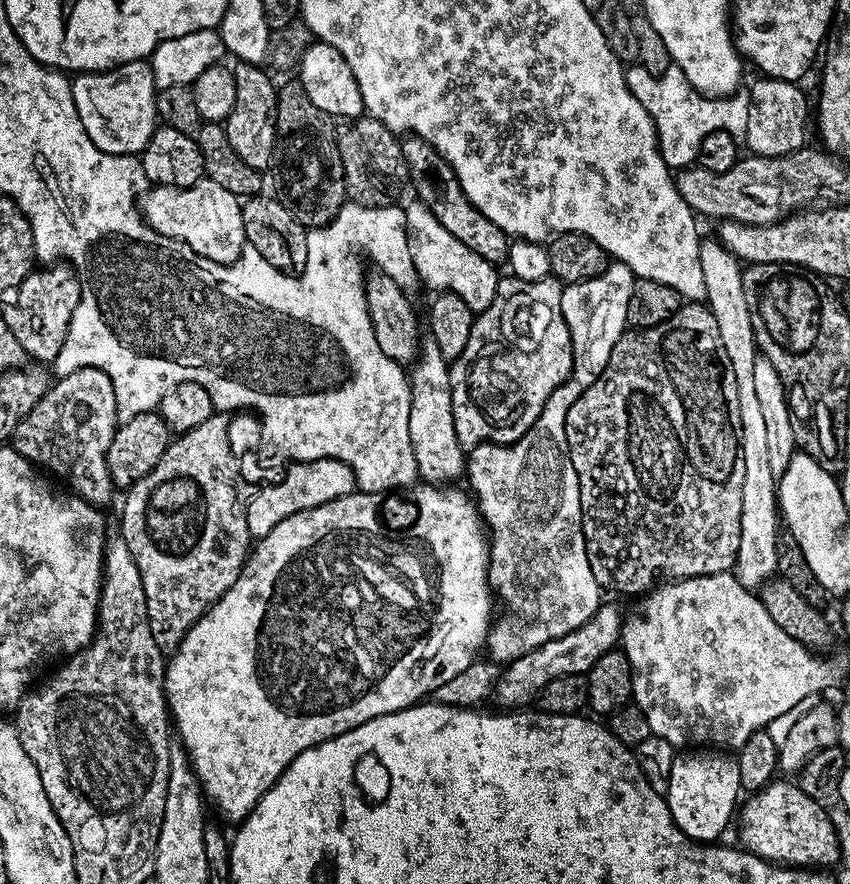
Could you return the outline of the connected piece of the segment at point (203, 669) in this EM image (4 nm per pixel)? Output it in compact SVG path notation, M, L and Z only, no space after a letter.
M417 482L405 487L403 490L389 490L387 492L361 492L357 490L345 496L339 496L337 500L331 500L322 506L314 506L310 510L302 510L298 514L278 522L278 526L274 526L274 530L270 530L270 534L261 536L255 541L254 547L249 551L248 558L244 562L244 571L236 579L234 586L230 586L230 590L226 590L226 594L222 594L222 598L218 603L213 604L205 612L204 617L190 631L184 634L184 641L180 643L175 652L171 653L164 670L164 698L168 705L171 719L174 721L175 735L176 732L180 735L177 736L179 743L184 745L184 750L188 754L189 761L196 774L196 782L200 785L201 793L207 797L210 804L210 799L212 799L213 806L226 819L239 822L245 820L251 812L254 812L256 803L264 797L266 790L270 790L270 786L274 786L274 782L287 770L290 762L294 762L294 758L298 758L298 754L310 750L315 744L326 742L332 736L346 734L350 730L362 726L362 722L370 722L370 718L378 718L391 712L401 712L403 708L410 708L414 704L421 703L425 698L431 697L432 692L438 686L445 685L450 678L461 673L462 670L470 666L481 655L488 639L490 621L494 616L494 608L492 612L494 596L488 586L488 540L486 539L486 528L480 519L480 513L475 503L470 499L469 493L467 491L464 492L459 492L456 486L449 487L447 490L441 490L437 485L427 482Z

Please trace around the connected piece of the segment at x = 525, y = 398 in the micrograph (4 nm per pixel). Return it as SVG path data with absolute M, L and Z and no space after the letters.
M511 274L505 276L505 280L503 277L496 281L494 302L490 302L490 306L486 306L486 310L473 319L470 338L466 342L466 350L462 350L462 354L458 354L458 358L451 361L448 369L450 390L452 391L452 409L454 410L454 430L458 434L458 442L466 450L476 448L479 444L512 444L514 441L520 440L542 414L544 403L548 401L552 391L559 384L564 384L572 372L572 343L570 342L570 330L560 313L560 292L556 290L552 292L551 283L543 280L526 282Z

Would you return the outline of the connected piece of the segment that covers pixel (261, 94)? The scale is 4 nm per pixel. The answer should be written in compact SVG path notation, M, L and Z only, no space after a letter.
M237 63L232 68L234 74L234 87L237 88L236 97L234 98L234 110L230 110L230 114L222 121L226 130L226 138L230 138L230 146L234 146L234 150L238 153L238 158L242 158L242 162L246 162L246 166L254 166L255 168L267 169L267 164L271 165L274 160L276 150L276 90L277 85L272 84L272 80L263 72L263 67L257 64Z

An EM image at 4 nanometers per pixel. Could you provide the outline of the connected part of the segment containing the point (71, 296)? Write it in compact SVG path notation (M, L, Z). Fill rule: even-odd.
M64 262L37 267L20 283L20 287L15 289L12 298L12 308L3 309L2 315L6 318L6 326L10 326L10 334L18 338L18 346L22 346L25 357L32 359L33 356L36 359L33 361L36 362L55 361L57 354L62 350L62 342L66 338L68 327L74 318L74 310L80 301L80 279L76 277L76 271Z

